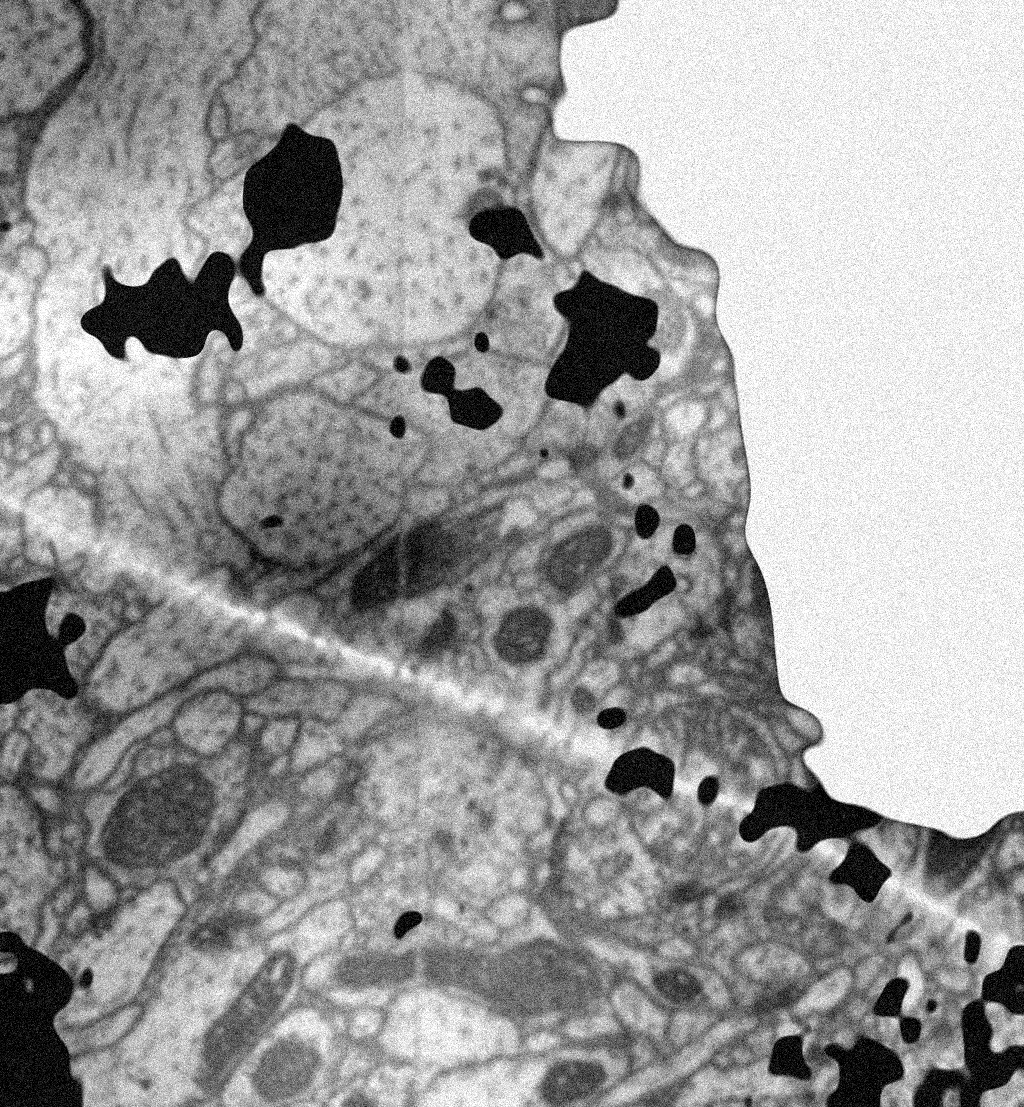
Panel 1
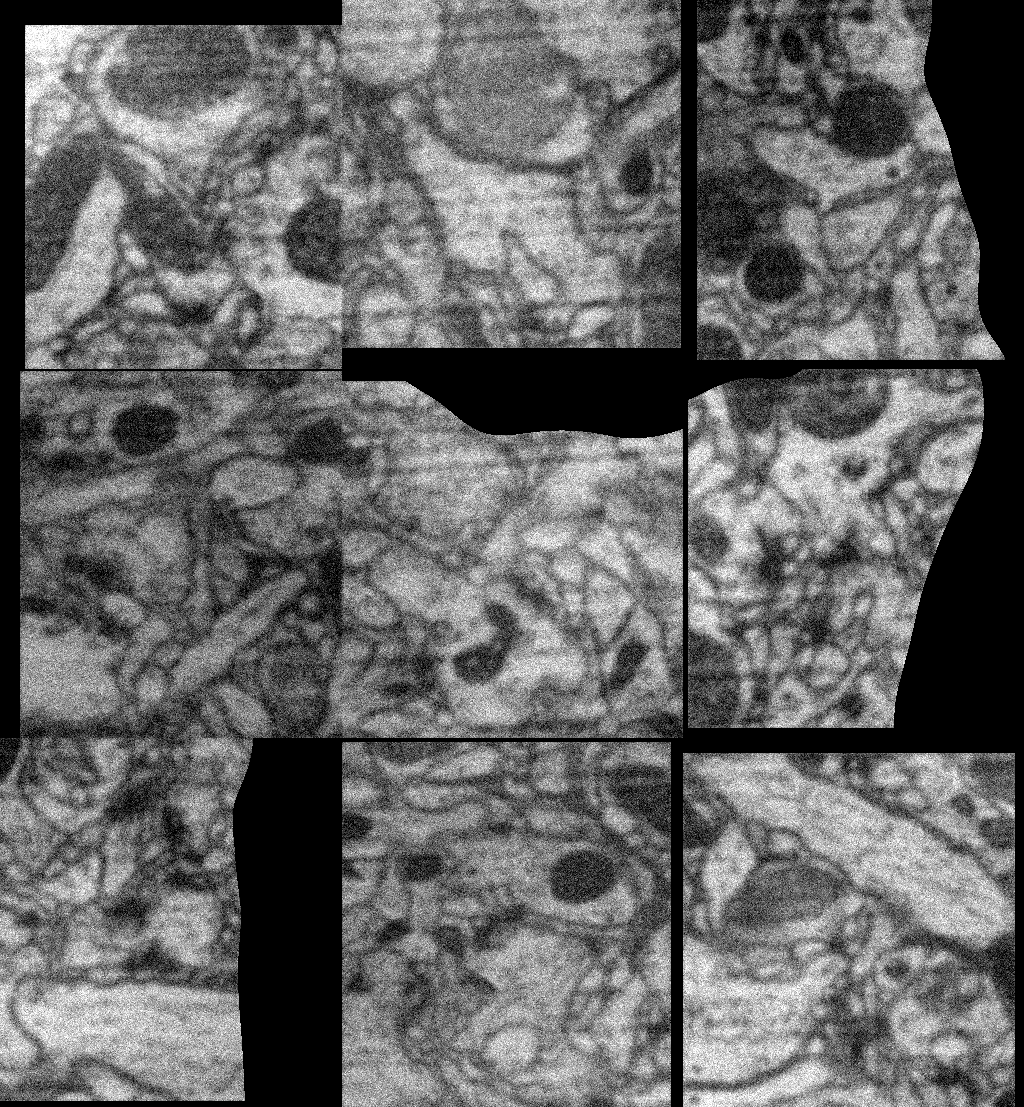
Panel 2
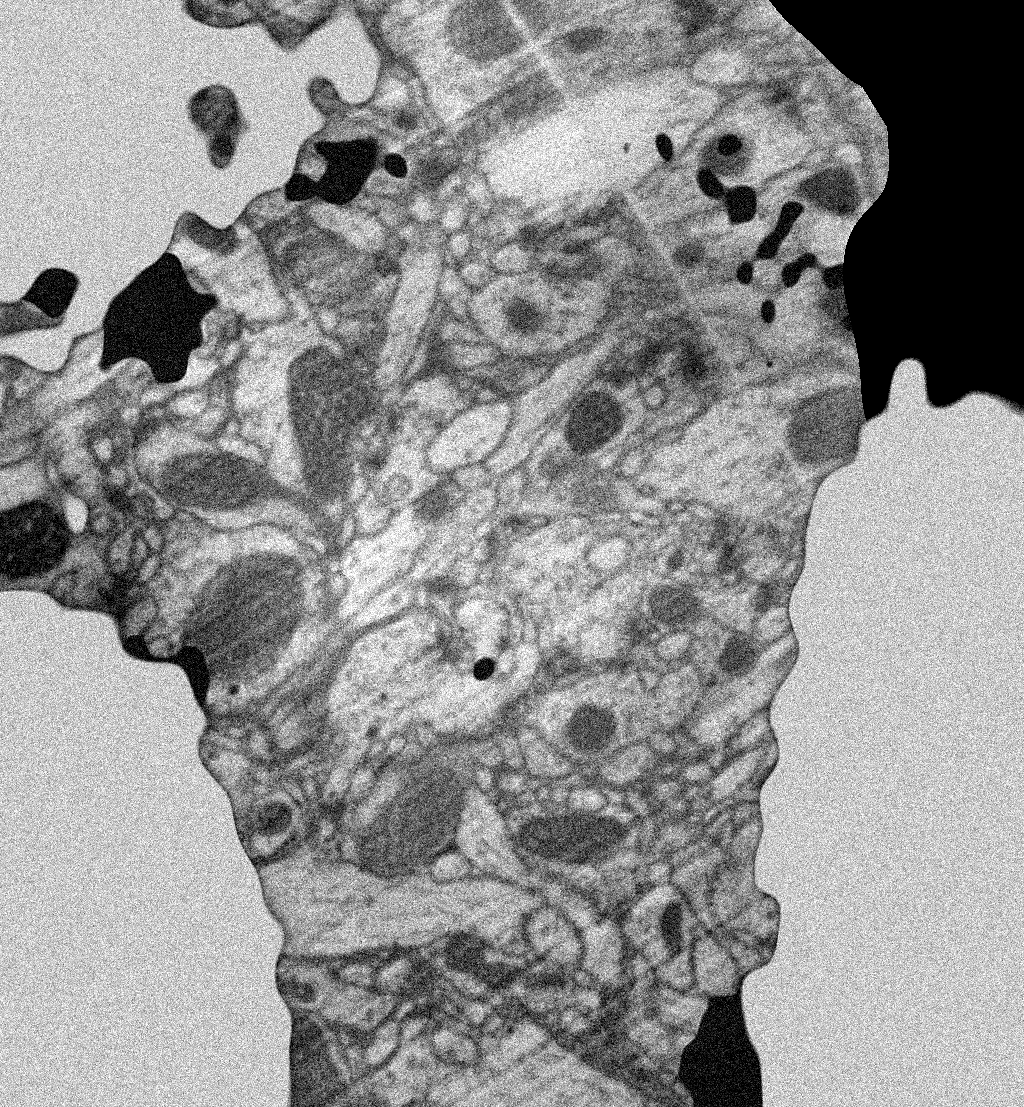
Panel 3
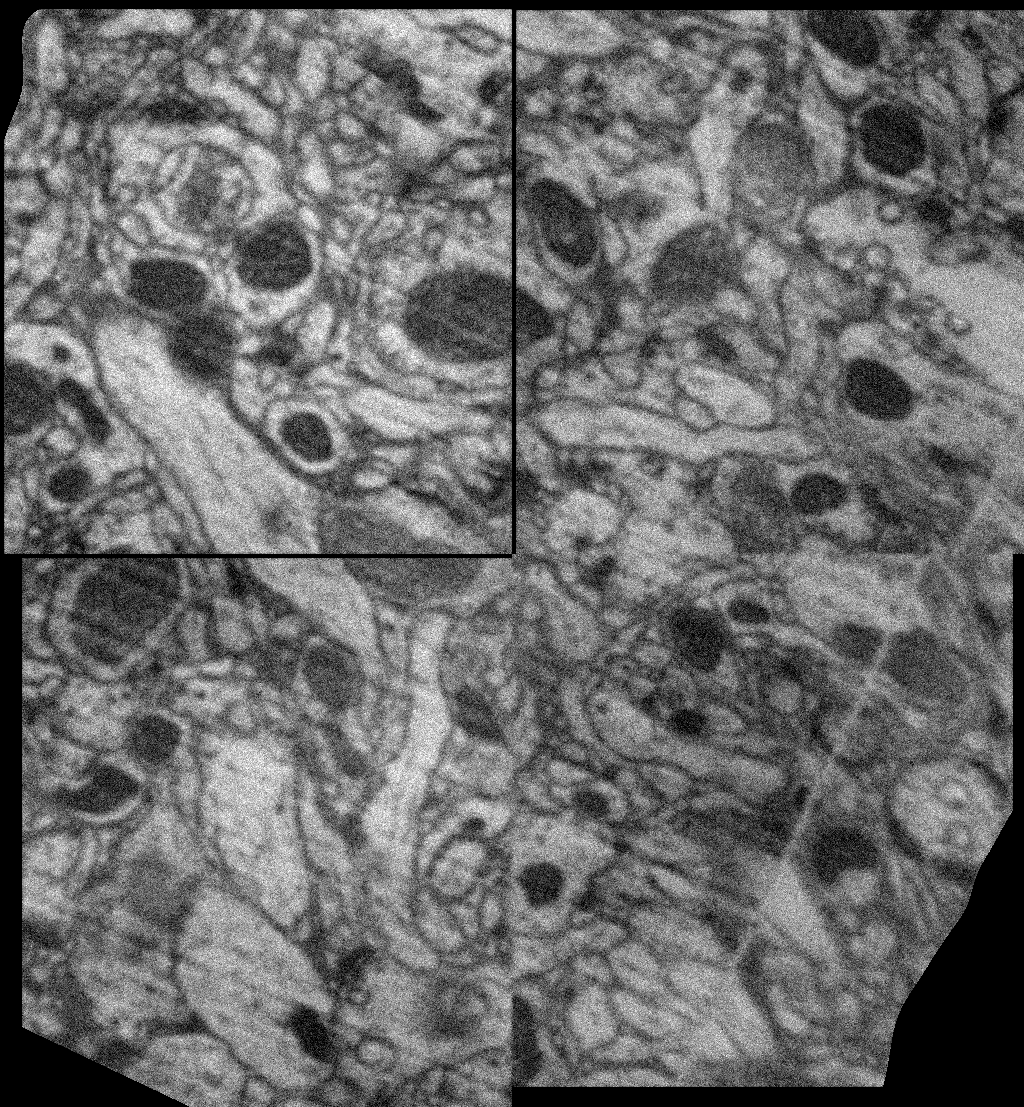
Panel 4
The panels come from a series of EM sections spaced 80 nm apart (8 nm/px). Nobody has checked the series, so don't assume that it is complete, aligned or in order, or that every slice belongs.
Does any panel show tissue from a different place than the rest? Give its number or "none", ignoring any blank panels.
1

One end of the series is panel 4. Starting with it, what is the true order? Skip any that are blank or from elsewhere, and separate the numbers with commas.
4, 3, 2

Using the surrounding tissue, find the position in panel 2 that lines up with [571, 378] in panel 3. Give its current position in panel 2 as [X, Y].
[142, 481]

